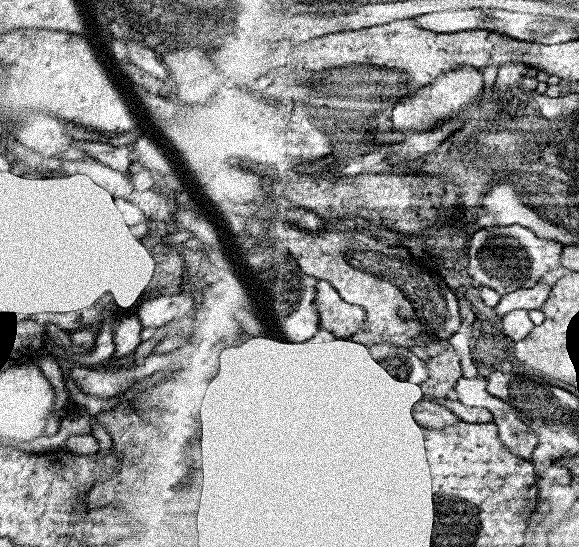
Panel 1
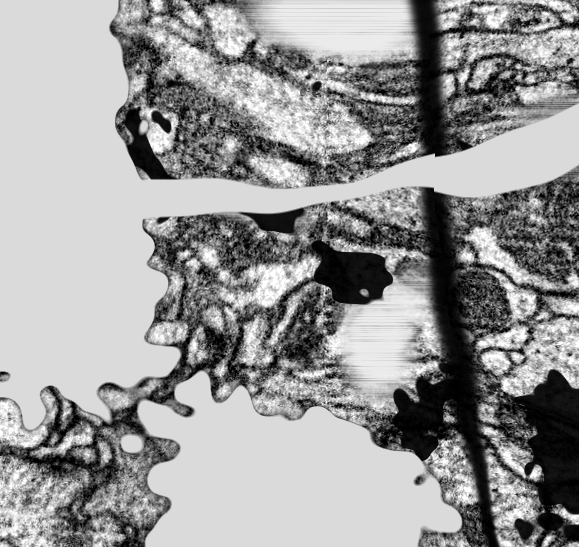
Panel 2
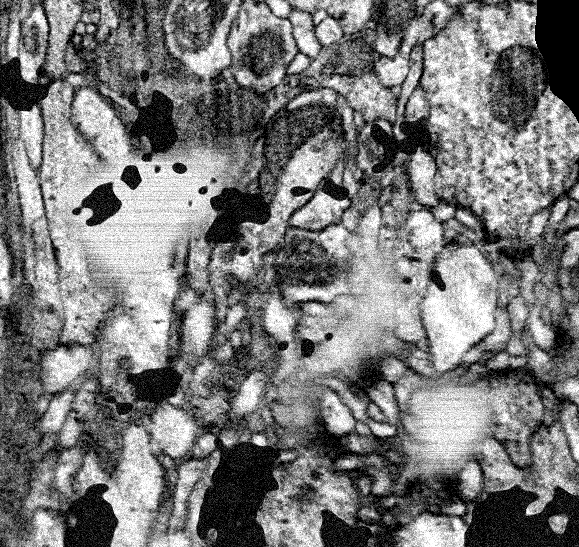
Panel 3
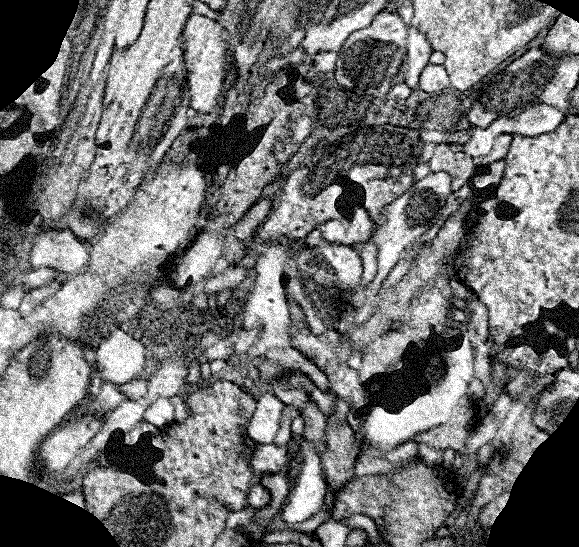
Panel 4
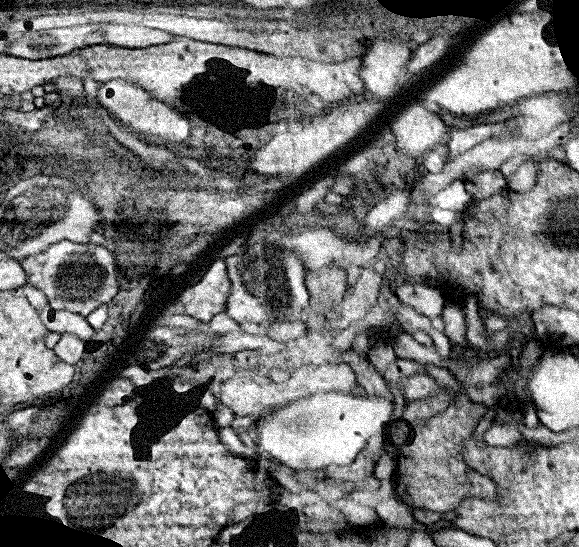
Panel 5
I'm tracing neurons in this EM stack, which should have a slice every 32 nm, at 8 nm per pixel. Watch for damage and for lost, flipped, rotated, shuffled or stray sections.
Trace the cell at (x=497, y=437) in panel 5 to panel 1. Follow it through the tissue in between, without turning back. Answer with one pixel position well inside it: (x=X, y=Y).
(x=80, y=444)

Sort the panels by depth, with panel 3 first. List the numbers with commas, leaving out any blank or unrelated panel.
3, 5, 1, 2, 4

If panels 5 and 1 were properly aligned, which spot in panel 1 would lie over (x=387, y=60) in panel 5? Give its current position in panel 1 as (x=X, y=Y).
(x=186, y=64)

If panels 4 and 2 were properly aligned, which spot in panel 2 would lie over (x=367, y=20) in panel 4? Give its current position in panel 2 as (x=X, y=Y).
(x=521, y=281)

